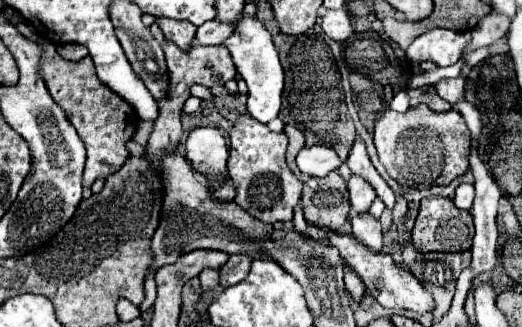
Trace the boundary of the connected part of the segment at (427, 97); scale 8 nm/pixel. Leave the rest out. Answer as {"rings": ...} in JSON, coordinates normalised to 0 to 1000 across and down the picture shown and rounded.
{"rings":[[[807,263],[807,269],[795,269],[795,275],[780,275],[784,287],[784,312],[787,324],[799,324],[799,318],[818,318],[826,336],[833,343],[856,343],[864,336],[864,318],[856,318],[852,306],[845,306],[833,281],[833,263]]]}

